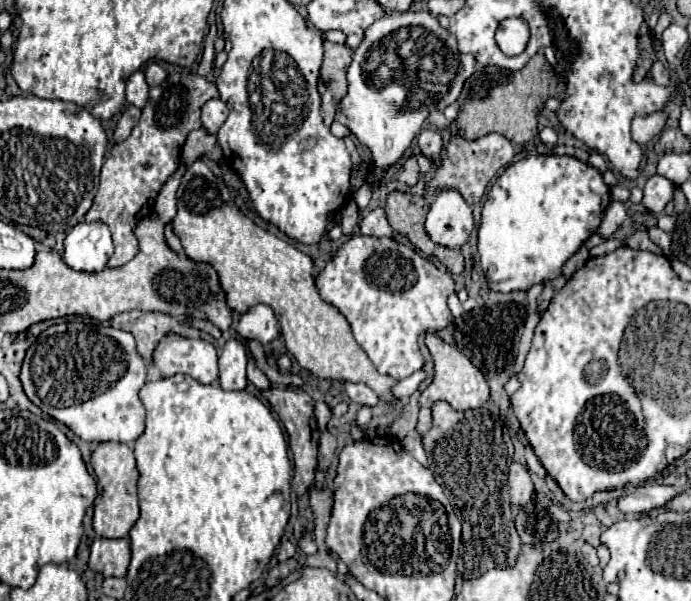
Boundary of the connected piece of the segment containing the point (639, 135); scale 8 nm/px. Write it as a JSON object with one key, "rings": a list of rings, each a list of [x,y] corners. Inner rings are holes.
{"rings":[[[653,112],[649,116],[639,116],[633,120],[631,124],[631,138],[645,146],[647,142],[651,142],[657,134],[661,134],[661,130],[665,128],[665,114],[663,112]]]}

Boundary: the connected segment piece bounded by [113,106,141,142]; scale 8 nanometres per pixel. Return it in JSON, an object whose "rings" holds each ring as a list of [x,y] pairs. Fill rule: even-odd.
{"rings":[[[131,106],[131,110],[125,110],[125,112],[121,114],[121,118],[119,118],[119,122],[117,122],[117,132],[113,134],[113,140],[115,140],[115,142],[123,142],[123,140],[129,138],[133,126],[137,124],[137,116],[139,116],[139,114],[141,114],[141,110],[135,108],[135,106]]]}

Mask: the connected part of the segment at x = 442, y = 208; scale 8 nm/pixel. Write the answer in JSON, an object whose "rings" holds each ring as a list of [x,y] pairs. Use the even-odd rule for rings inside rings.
{"rings":[[[441,190],[427,212],[425,230],[429,238],[447,248],[461,248],[473,228],[475,222],[471,208],[459,190]]]}

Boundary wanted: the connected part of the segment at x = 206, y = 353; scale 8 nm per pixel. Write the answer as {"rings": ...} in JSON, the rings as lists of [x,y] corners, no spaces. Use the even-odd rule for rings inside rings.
{"rings":[[[167,332],[155,346],[153,366],[163,378],[187,374],[201,384],[217,382],[217,350],[207,340],[193,340]]]}

